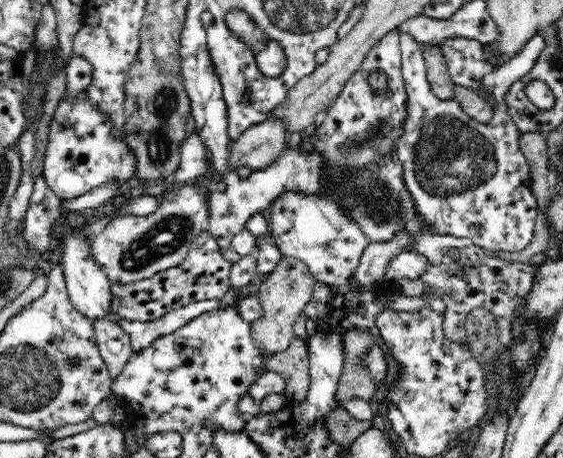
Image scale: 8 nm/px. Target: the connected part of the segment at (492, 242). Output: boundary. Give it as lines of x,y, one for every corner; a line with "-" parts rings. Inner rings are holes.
400,34
400,51
402,52
401,65
406,94
405,111
407,111
407,118
405,118
405,121
403,122
404,134
398,138
397,149
395,151
396,156
399,158
399,161
401,161
401,165
403,165
403,181
405,182
405,185
407,185
407,190
411,192
411,197
414,198
415,204
418,206
419,218
422,218
422,222
424,222
424,224
430,225
430,228
433,228
434,232
450,234
451,236
456,236
457,238
471,239
477,246
480,246
489,252
497,252
497,250
503,250
503,252
521,252
521,250
523,250
526,246
529,246
529,244
531,244
531,240
533,240
535,222
538,216
538,202
535,199
534,192
531,188
531,168
529,167
529,164
525,159
525,155
521,153
521,148
519,147
519,140
522,138
523,133
519,131
518,125
515,124
515,121
511,118
510,113
507,112
506,96
504,96
504,94
509,92
510,86
521,75
527,74
531,68
534,67
539,53
545,46
543,34
533,35
531,40
525,43
525,46
518,52
517,55
510,58
509,61
503,64
503,68
497,68
497,70
494,70
493,67
493,72
491,70
491,74
487,73
487,76
483,76
483,80
481,80
481,87
483,87
489,95
493,95
493,97
495,97
495,104
491,106
494,114
488,123
481,123
469,117
469,115
461,109
460,105
454,98
443,102
443,100
437,98
433,94
433,91
431,91
431,85
429,84
429,79
427,78
426,62
423,56
422,45
423,44
413,38
411,34

